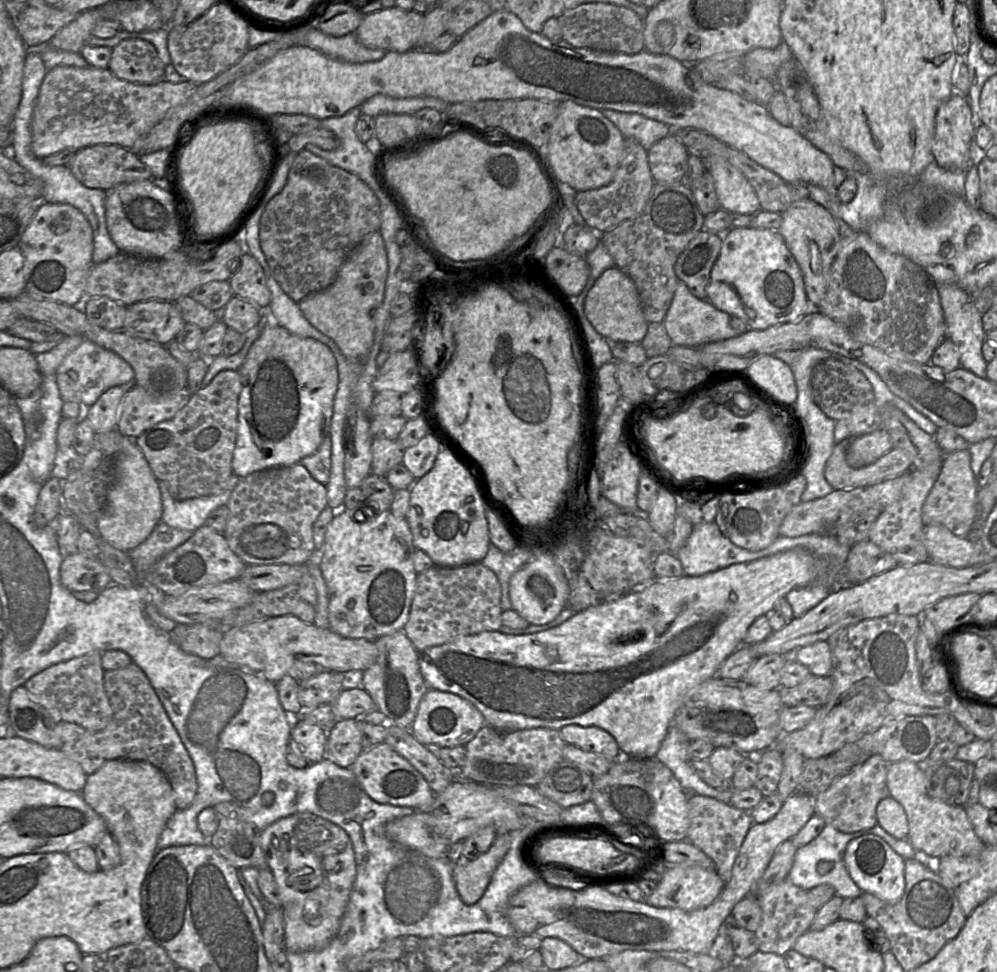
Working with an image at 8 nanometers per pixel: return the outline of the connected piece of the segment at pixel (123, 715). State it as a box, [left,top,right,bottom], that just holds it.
[57,663,198,810]

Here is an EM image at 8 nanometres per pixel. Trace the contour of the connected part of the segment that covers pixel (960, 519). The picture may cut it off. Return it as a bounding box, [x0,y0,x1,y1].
[922,449,979,537]

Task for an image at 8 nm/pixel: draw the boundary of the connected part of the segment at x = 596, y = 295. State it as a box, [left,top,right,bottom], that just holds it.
[584,266,649,342]

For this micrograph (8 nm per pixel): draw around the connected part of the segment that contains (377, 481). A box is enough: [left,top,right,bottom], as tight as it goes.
[344,473,394,514]

